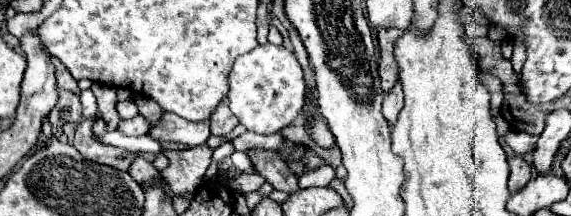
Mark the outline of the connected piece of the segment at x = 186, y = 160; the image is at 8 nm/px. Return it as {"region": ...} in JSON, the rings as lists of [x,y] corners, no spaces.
{"region":[[[196,145],[186,149],[166,149],[164,155],[170,159],[170,165],[162,171],[162,177],[170,189],[176,195],[194,195],[210,167],[212,149],[208,145]]]}

